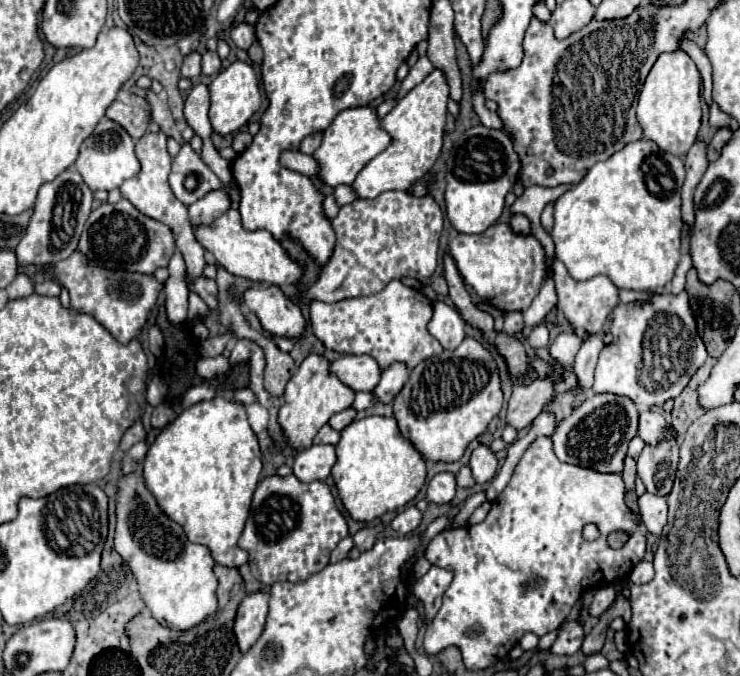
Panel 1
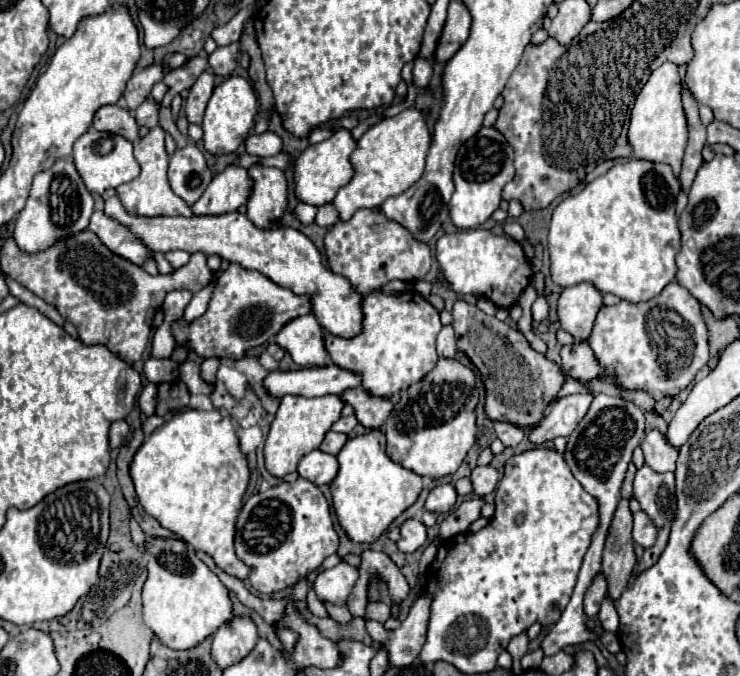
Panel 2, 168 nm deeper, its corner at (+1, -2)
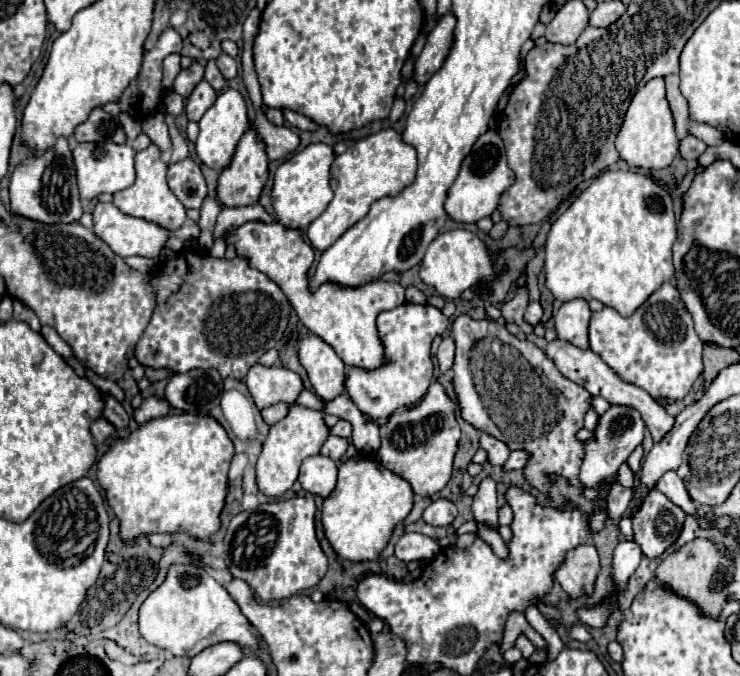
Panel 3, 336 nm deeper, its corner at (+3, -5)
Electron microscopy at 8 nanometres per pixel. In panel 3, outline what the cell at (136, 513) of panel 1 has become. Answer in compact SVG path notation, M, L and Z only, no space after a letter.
M172 564L164 584L144 600L140 608L140 634L150 644L160 646L174 656L188 658L194 658L204 648L220 642L236 642L252 652L260 648L260 636L240 612L228 590L204 568L190 564Z

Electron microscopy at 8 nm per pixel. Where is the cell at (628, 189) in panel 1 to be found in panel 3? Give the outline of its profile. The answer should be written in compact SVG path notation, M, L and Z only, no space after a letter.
M632 170L602 172L552 224L546 242L546 286L558 302L576 298L600 300L622 316L632 316L648 296L674 276L672 244L676 240L676 220L672 196L654 180Z

